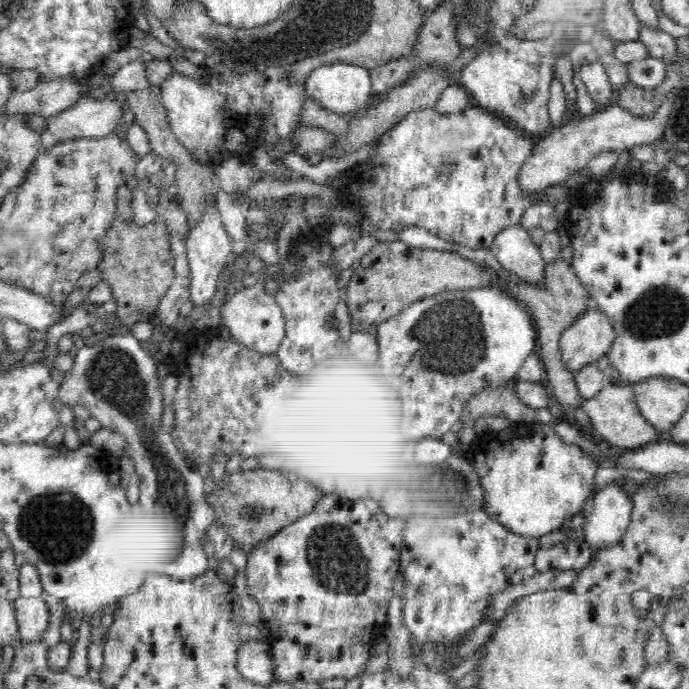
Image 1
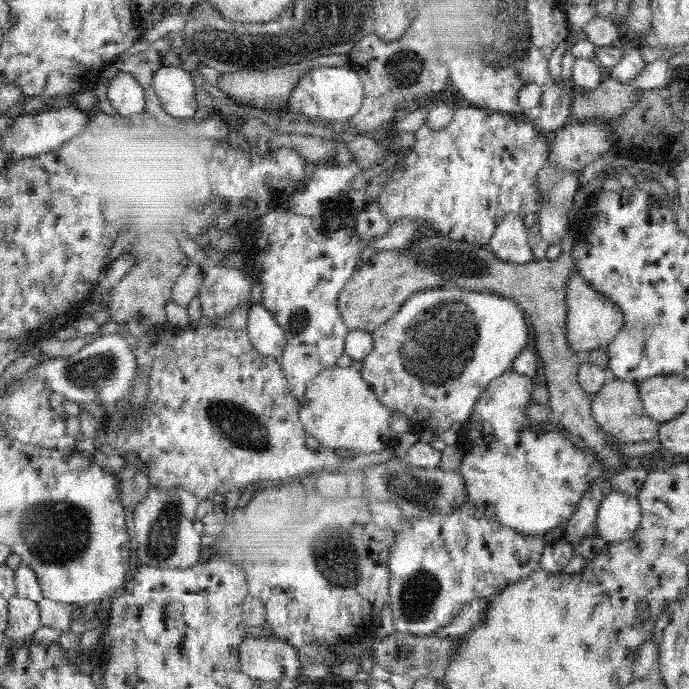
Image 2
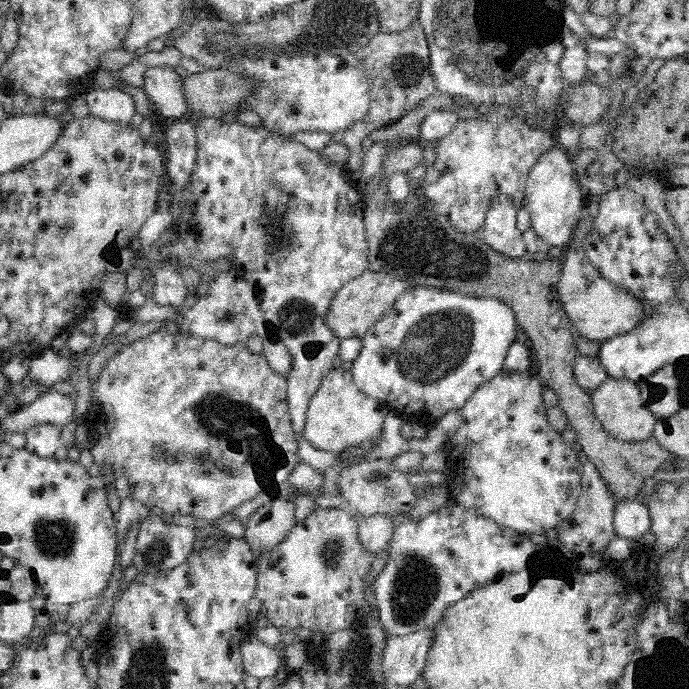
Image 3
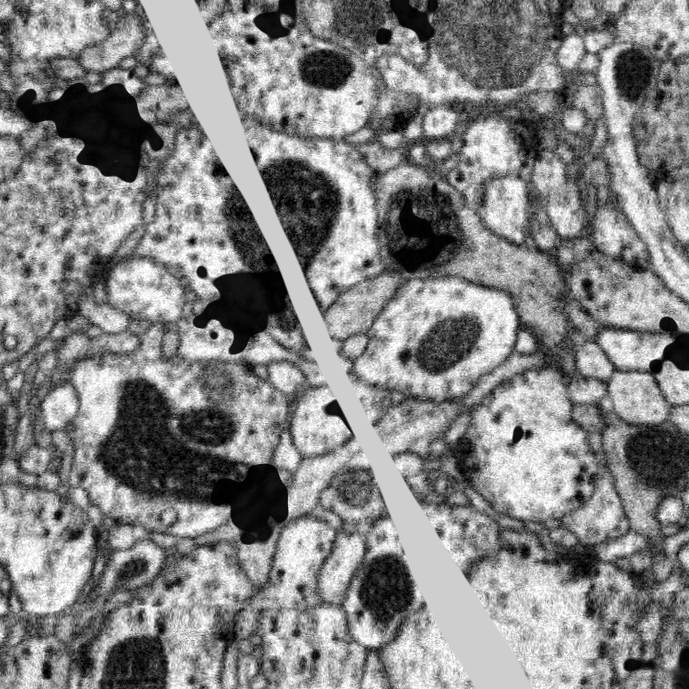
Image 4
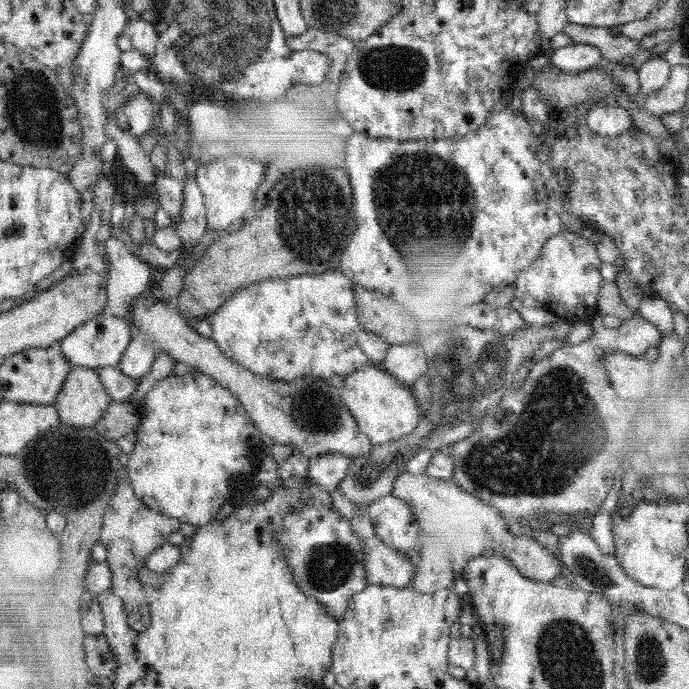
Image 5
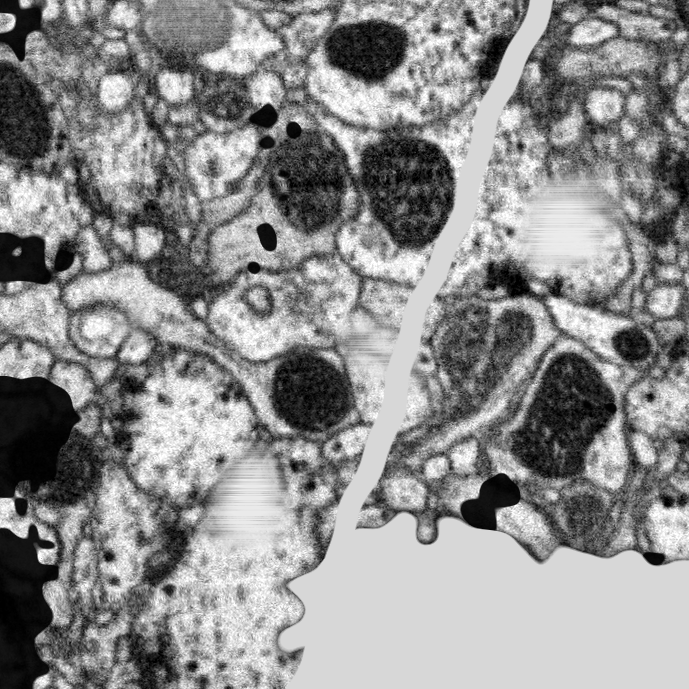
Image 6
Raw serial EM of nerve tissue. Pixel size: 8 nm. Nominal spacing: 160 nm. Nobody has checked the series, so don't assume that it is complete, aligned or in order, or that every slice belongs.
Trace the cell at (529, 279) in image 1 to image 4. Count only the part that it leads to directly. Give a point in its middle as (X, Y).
(505, 210)

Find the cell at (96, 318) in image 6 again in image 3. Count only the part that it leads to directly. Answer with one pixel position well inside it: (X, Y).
(627, 244)

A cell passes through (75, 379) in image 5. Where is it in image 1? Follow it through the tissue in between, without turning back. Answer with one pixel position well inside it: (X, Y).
(615, 413)

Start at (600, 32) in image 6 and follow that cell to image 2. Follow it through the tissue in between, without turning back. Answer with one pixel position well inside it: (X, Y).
(173, 85)

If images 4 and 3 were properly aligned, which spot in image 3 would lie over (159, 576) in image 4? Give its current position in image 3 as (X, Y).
(171, 570)

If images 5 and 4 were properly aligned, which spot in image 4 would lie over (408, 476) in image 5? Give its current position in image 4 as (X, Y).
(294, 493)

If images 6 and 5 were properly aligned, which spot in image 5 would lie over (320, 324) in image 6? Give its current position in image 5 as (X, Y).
(327, 343)

